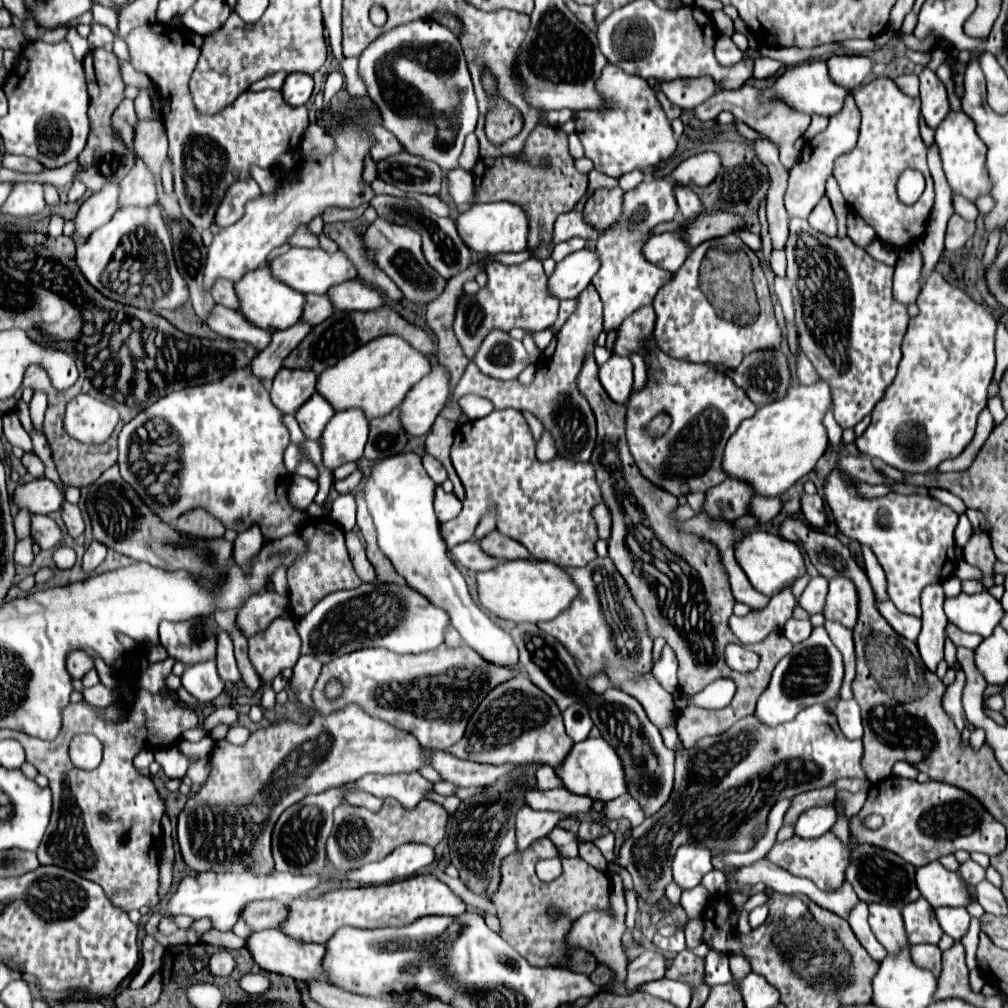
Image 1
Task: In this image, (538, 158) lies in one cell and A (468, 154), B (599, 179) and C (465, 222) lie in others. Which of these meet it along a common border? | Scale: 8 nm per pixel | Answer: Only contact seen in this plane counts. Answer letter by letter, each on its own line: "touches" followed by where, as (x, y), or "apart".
A: touches (475, 163)
B: touches (587, 183)
C: touches (515, 204)

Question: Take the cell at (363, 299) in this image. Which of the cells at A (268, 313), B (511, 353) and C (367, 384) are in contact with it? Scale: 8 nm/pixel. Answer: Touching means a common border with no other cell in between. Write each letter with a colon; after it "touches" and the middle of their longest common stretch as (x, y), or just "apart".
A: apart
B: apart
C: apart

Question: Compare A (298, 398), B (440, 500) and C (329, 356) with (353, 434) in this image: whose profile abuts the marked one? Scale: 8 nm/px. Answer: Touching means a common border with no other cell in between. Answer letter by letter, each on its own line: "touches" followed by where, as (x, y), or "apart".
A: apart
B: apart
C: apart

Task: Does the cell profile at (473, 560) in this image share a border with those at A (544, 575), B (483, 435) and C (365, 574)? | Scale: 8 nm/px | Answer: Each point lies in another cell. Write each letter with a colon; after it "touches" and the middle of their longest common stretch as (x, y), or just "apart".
A: touches (489, 569)
B: touches (461, 542)
C: apart

